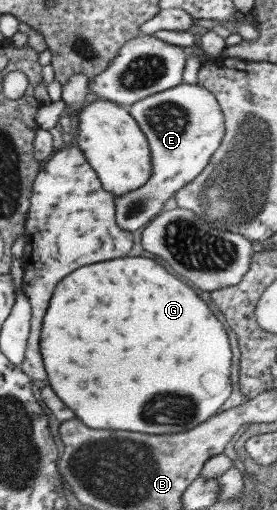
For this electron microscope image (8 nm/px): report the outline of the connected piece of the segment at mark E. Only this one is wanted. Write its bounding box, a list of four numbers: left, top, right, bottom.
[116,81,225,231]

